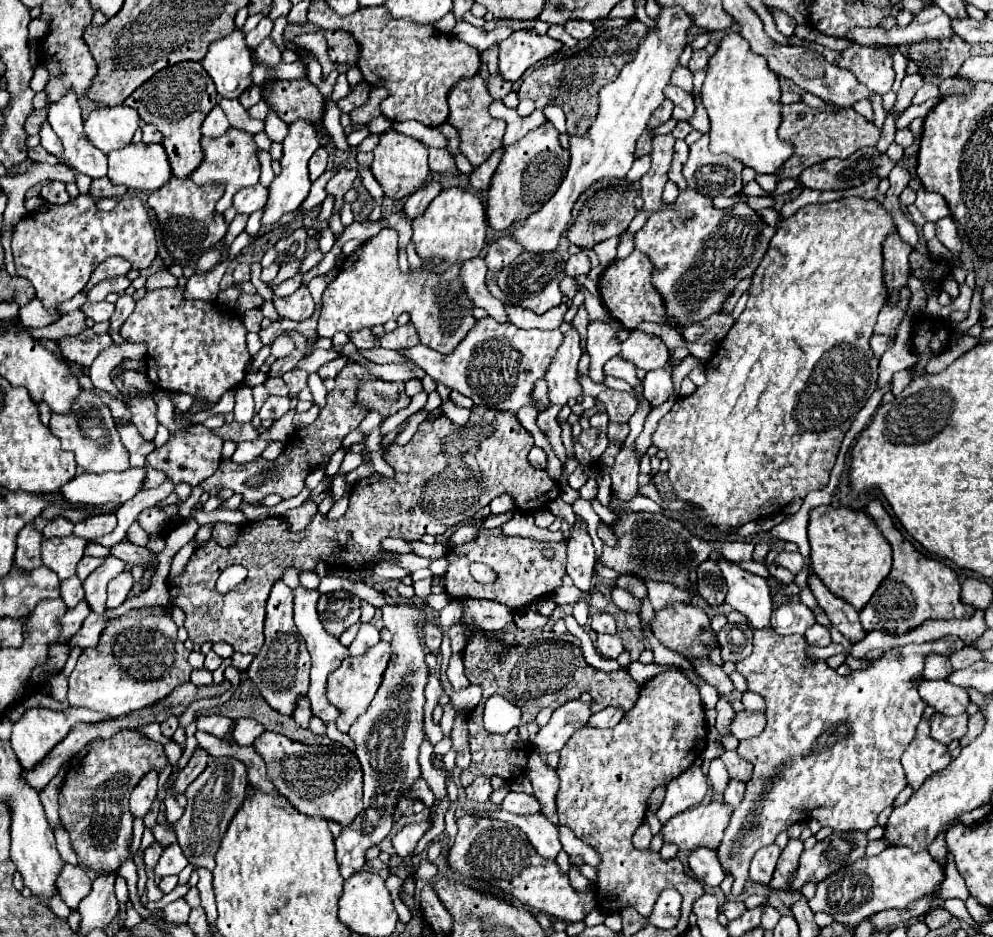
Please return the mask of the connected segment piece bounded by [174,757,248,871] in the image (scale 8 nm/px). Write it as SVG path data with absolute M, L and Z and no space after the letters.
M216 757L208 763L206 771L188 785L186 797L188 805L184 815L174 823L174 831L178 837L178 845L182 847L186 859L194 867L206 867L214 869L216 861L214 855L222 843L224 831L228 829L228 823L236 815L236 811L242 807L248 793L248 771L246 765L234 757Z

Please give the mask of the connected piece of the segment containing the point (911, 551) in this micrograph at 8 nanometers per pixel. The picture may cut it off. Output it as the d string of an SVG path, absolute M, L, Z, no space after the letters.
M870 497L866 503L866 513L872 515L872 519L878 523L894 553L890 575L880 583L868 605L860 611L860 623L866 631L880 629L892 635L900 635L918 627L926 619L966 619L974 615L974 607L960 603L962 587L958 583L956 571L938 559L924 557L910 541L906 541L878 497Z

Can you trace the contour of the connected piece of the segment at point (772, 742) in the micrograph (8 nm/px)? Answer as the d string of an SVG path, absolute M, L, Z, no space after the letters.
M768 627L768 631L754 631L754 651L750 657L736 663L736 671L746 677L748 691L760 693L766 699L768 723L758 737L740 741L736 749L742 759L748 759L754 765L754 773L746 783L744 801L732 813L730 825L726 827L724 839L718 847L718 859L724 871L734 875L732 895L742 893L752 855L770 845L778 833L786 831L794 823L814 817L820 825L828 825L834 831L868 831L876 825L878 813L892 805L908 783L900 765L900 755L914 739L916 725L926 707L918 695L924 659L930 653L948 657L964 645L966 643L956 639L956 635L936 639L936 643L912 643L900 649L884 651L878 659L866 661L866 669L858 669L842 677L824 661L812 661L804 655L804 637L782 637L776 635L772 627Z

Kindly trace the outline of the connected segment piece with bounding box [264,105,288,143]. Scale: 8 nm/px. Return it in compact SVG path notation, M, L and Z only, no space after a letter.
M268 105L270 107L270 111L268 111L268 117L266 117L266 127L264 127L264 131L268 133L268 137L270 137L270 141L278 141L278 143L282 143L284 141L284 137L288 135L288 123L284 123L278 115L276 115L276 111L272 109L272 105Z

